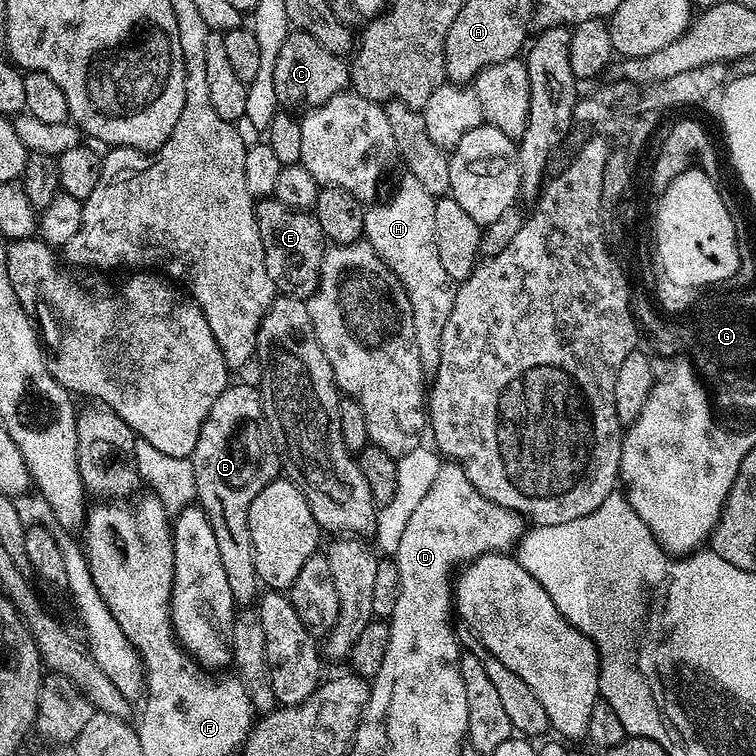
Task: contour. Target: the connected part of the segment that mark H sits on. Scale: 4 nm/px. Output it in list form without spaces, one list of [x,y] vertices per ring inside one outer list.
[[[407,174],[401,177],[389,200],[381,199],[365,207],[363,239],[402,282],[406,298],[410,298],[414,342],[418,342],[418,354],[425,373],[431,374],[438,366],[442,329],[446,327],[446,318],[450,318],[456,294],[454,282],[438,258],[438,246],[434,246],[434,206],[437,197],[432,196],[430,190],[425,190],[418,178]]]

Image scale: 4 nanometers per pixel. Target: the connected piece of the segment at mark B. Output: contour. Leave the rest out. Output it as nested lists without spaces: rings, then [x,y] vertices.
[[[232,382],[225,392],[218,394],[218,402],[210,406],[210,414],[202,426],[202,434],[198,434],[198,446],[194,446],[190,459],[194,466],[196,500],[210,518],[210,526],[214,526],[214,538],[218,538],[218,554],[222,554],[222,570],[226,570],[226,578],[230,582],[230,594],[236,599],[237,605],[243,606],[252,599],[253,603],[258,596],[258,581],[254,566],[254,546],[248,525],[250,502],[254,502],[261,490],[282,472],[280,453],[272,444],[260,393],[253,385]]]

